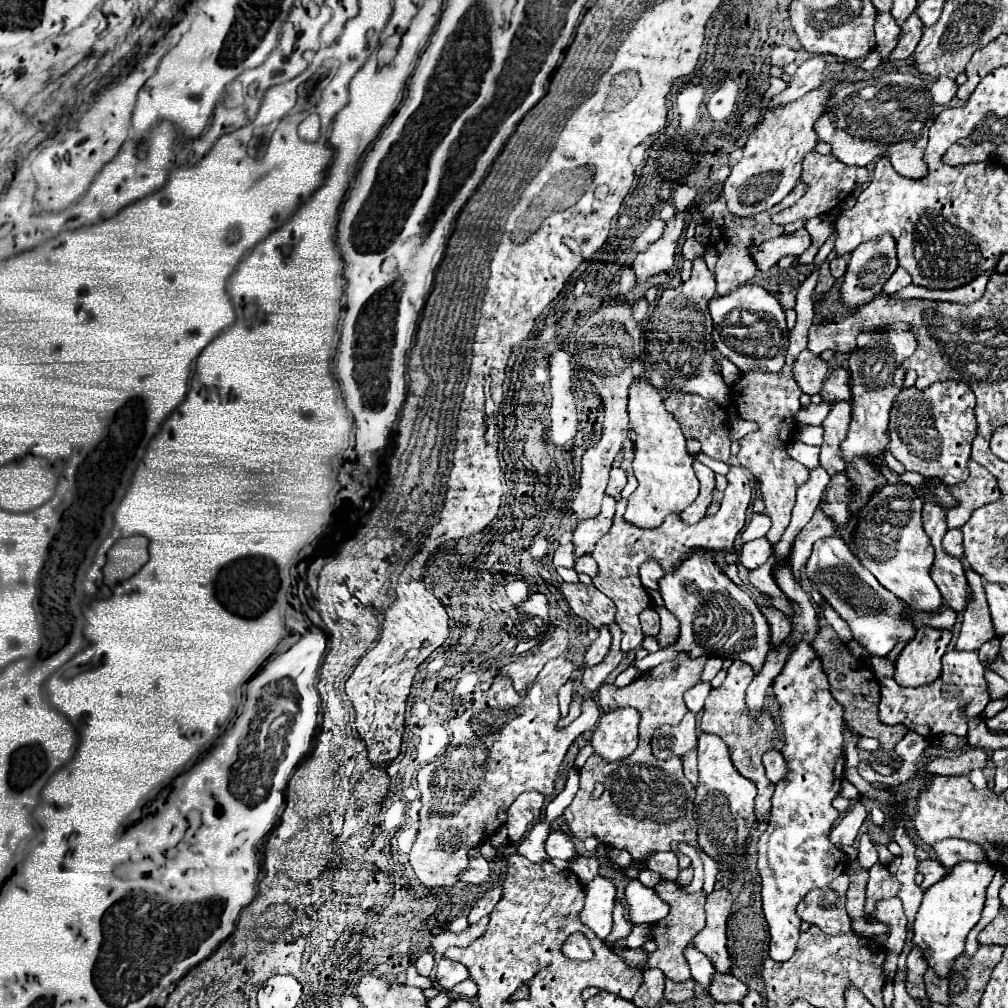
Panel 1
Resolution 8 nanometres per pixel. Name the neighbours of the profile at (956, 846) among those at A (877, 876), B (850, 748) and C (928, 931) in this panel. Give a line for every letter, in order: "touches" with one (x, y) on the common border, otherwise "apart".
A: apart
B: apart
C: touches (968, 861)

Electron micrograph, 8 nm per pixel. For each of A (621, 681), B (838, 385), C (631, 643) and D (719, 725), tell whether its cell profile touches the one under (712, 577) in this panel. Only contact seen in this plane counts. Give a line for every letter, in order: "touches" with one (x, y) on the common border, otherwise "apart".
A: touches (635, 667)
B: apart
C: touches (678, 564)
D: touches (747, 665)

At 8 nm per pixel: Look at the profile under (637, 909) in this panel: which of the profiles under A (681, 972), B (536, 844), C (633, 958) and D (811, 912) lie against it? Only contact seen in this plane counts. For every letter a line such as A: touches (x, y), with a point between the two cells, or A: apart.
A: touches (663, 902)
B: apart
C: apart
D: apart

